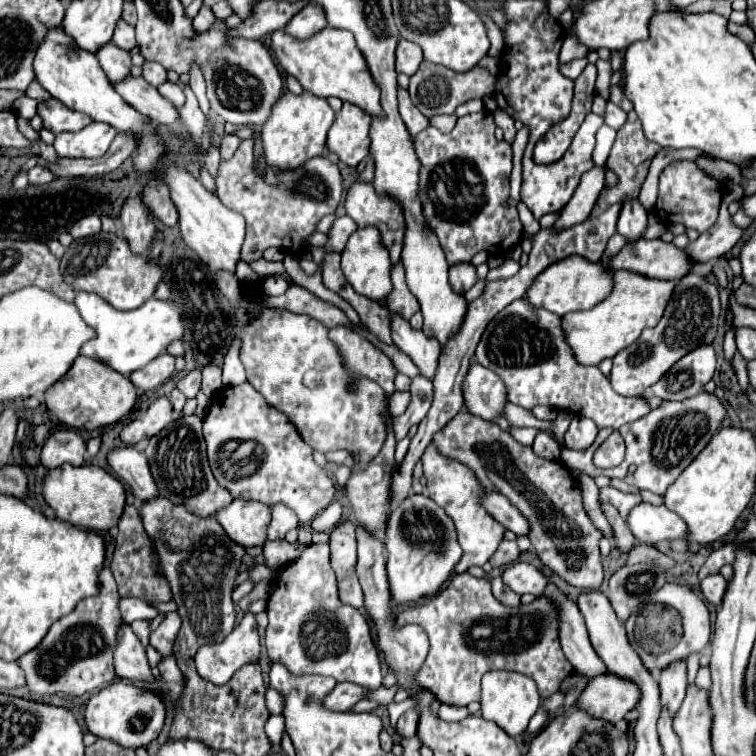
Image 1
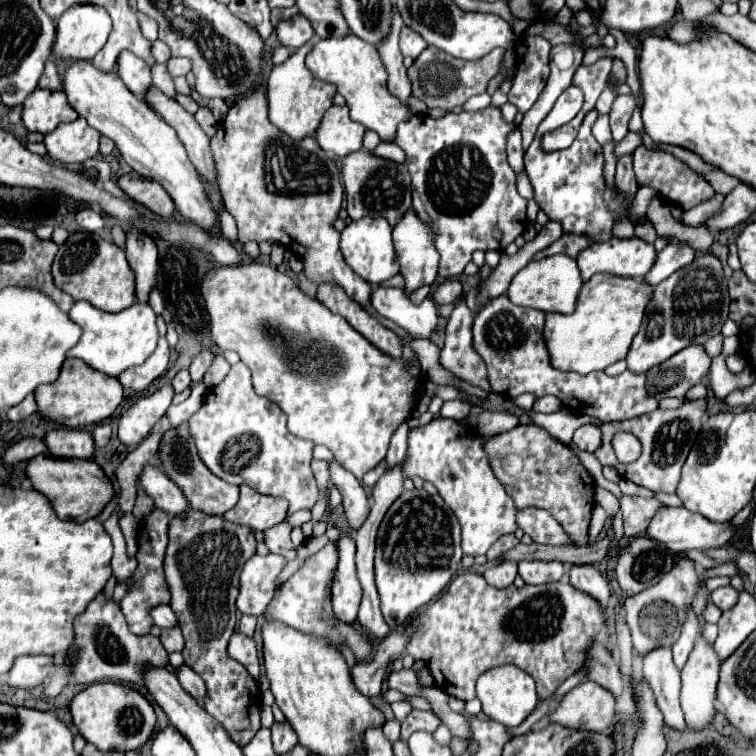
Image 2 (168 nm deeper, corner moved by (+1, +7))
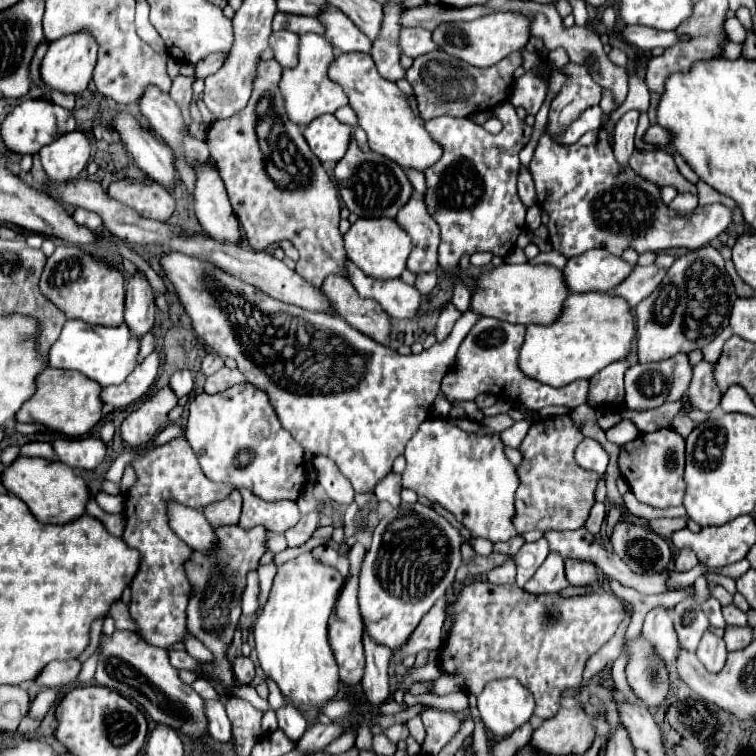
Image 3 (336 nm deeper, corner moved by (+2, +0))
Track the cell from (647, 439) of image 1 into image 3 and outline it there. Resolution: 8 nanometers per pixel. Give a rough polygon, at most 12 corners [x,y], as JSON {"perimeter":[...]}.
{"perimeter":[[642,433],[620,451],[640,503],[682,505],[684,437]]}

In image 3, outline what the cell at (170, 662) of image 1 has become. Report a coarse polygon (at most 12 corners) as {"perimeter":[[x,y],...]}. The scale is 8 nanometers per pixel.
{"perimeter":[[206,701],[210,735],[232,743],[232,725],[220,701]]}

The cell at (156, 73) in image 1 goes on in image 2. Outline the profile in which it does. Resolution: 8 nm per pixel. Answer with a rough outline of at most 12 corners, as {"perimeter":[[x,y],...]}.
{"perimeter":[[171,58],[167,62],[169,74],[185,76],[191,70],[189,60]]}

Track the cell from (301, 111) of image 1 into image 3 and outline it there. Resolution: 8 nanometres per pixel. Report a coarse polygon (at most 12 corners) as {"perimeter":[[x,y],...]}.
{"perimeter":[[300,35],[300,61],[284,69],[288,117],[308,125],[348,105],[328,77],[334,47]]}

